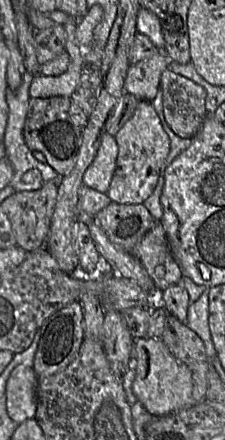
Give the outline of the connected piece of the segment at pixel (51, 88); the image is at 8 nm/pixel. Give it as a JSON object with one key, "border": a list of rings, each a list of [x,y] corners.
{"border":[[[70,18],[64,26],[67,32],[65,52],[70,54],[71,64],[68,70],[59,76],[35,75],[29,89],[32,98],[71,97],[79,84],[84,60],[82,47],[76,39],[77,19]]]}

